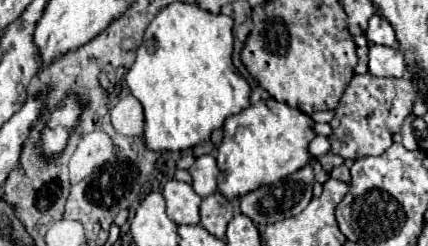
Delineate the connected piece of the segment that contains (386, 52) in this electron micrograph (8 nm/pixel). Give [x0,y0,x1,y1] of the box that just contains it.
[368,45,406,77]

